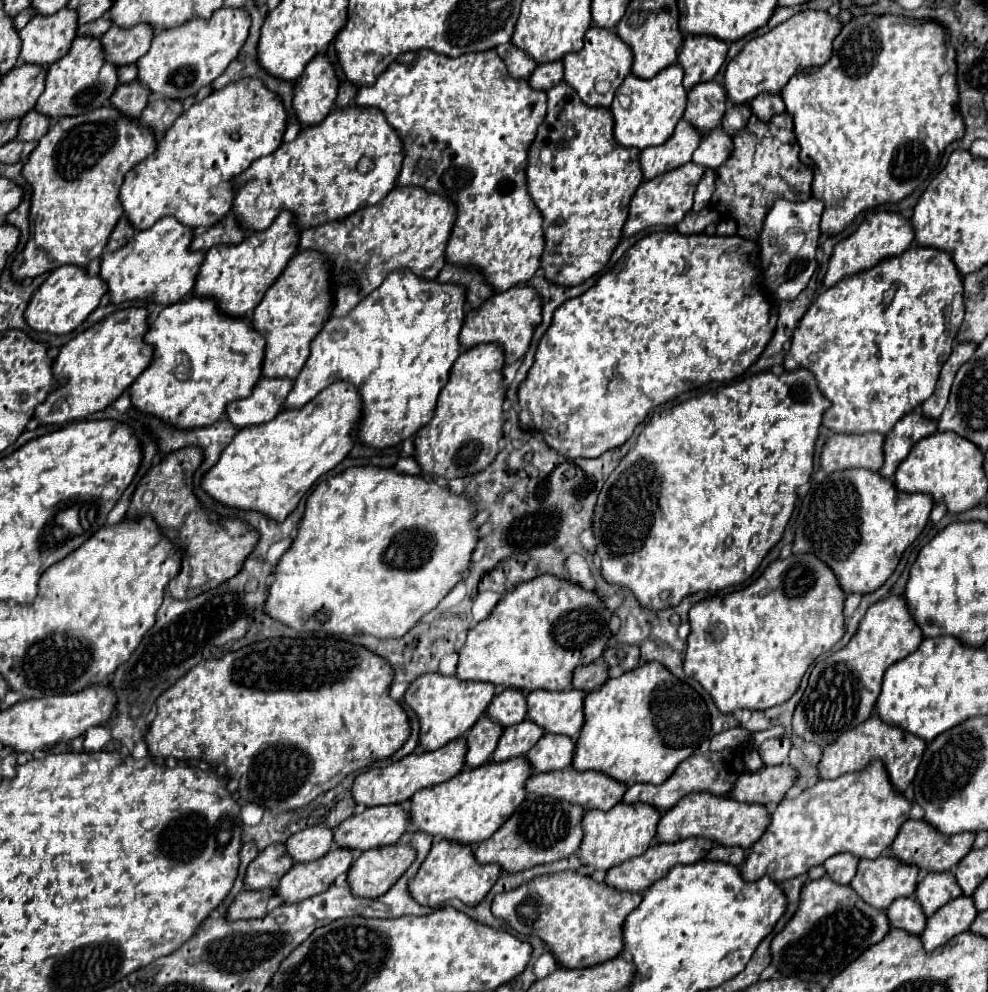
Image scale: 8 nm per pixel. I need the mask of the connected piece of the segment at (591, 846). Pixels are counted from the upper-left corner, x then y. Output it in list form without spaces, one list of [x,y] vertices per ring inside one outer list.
[[[615,805],[609,811],[587,811],[583,815],[583,839],[579,847],[581,865],[595,869],[611,869],[623,861],[639,857],[655,839],[655,827],[661,813],[655,813],[651,805]]]

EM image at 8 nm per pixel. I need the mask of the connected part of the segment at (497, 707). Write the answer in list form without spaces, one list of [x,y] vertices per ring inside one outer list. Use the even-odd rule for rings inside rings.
[[[519,689],[501,691],[499,695],[493,697],[489,707],[485,709],[485,715],[503,727],[521,723],[525,719],[525,713],[527,713],[527,703],[525,695]]]

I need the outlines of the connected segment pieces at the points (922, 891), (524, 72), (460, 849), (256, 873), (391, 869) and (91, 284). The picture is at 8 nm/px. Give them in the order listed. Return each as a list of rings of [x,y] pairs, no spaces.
[[[927,873],[917,883],[915,891],[915,899],[927,917],[931,917],[939,907],[947,905],[951,899],[957,899],[959,895],[961,889],[951,873]]]
[[[511,43],[497,45],[495,51],[503,59],[503,63],[507,65],[507,71],[513,79],[527,79],[531,75],[531,71],[537,67],[523,51],[515,49],[515,45],[511,45]]]
[[[437,841],[413,881],[409,881],[409,895],[419,905],[427,907],[435,907],[449,899],[459,899],[471,907],[477,905],[491,891],[499,873],[501,869],[497,865],[479,865],[469,845],[447,845],[447,841]]]
[[[283,845],[267,847],[249,863],[243,885],[249,891],[265,889],[269,885],[275,885],[291,867],[293,867],[293,861],[287,859]]]
[[[389,845],[363,851],[347,871],[347,883],[355,897],[375,899],[407,871],[415,861],[411,845]]]
[[[63,265],[57,267],[47,281],[39,287],[39,291],[31,297],[25,309],[25,323],[37,333],[51,333],[51,335],[67,335],[77,329],[87,315],[99,305],[101,297],[105,295],[103,281],[99,277],[87,277],[85,269]]]

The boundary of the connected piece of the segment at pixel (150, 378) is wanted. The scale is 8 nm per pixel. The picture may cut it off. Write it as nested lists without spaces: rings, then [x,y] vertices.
[[[195,297],[165,307],[155,319],[155,323],[149,327],[149,331],[145,333],[145,343],[149,343],[155,351],[149,367],[137,377],[137,381],[129,389],[131,405],[137,411],[157,417],[165,425],[171,425],[175,429],[187,431],[187,429],[213,425],[223,417],[227,403],[247,397],[253,385],[257,383],[257,379],[261,377],[265,341],[243,319],[221,315],[213,299]]]

